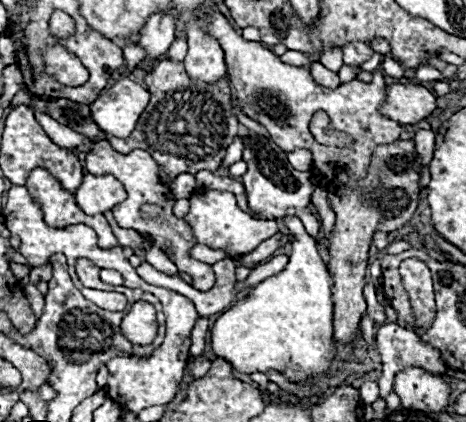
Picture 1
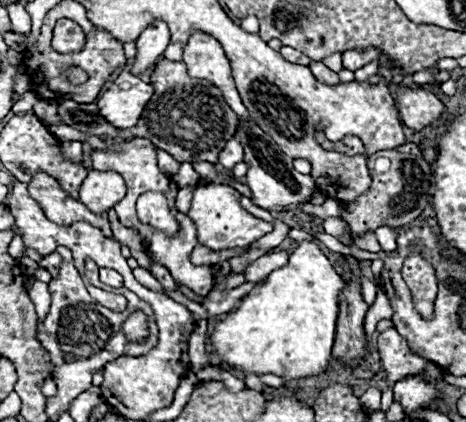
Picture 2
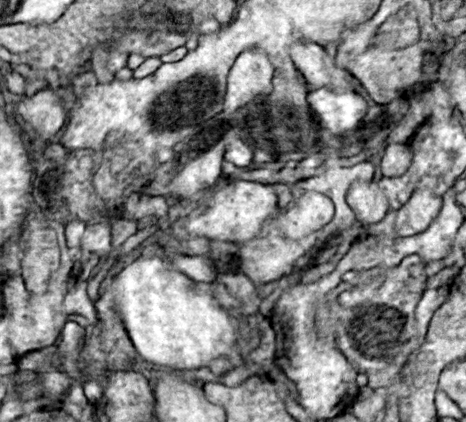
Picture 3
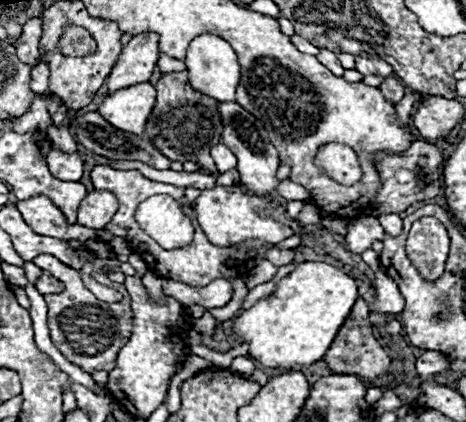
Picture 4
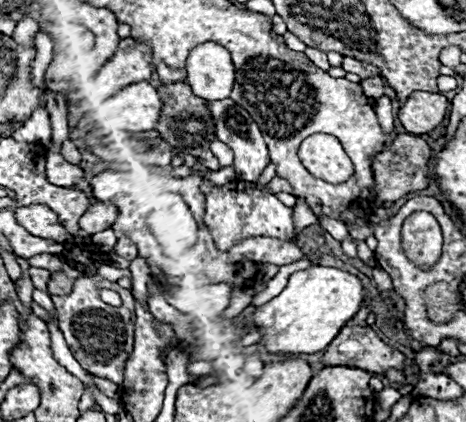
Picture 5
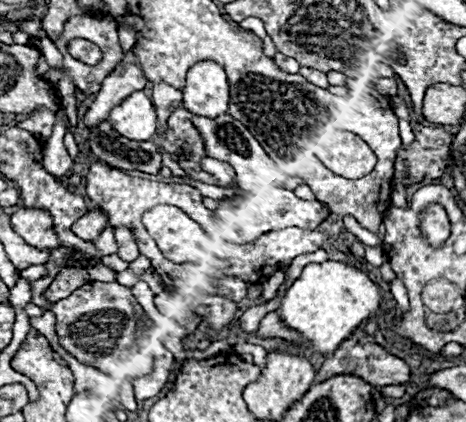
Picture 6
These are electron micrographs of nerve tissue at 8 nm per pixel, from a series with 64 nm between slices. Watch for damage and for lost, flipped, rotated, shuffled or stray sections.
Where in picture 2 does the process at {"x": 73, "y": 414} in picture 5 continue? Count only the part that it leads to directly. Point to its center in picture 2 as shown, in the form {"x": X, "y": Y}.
{"x": 3, "y": 315}

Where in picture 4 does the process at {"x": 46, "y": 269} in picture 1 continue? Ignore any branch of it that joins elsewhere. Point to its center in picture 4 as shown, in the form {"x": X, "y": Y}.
{"x": 48, "y": 284}

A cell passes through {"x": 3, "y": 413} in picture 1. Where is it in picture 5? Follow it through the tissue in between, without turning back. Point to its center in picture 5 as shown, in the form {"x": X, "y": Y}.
{"x": 20, "y": 400}

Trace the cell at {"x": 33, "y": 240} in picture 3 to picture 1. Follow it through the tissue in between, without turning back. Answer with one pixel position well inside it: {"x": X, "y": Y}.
{"x": 417, "y": 279}

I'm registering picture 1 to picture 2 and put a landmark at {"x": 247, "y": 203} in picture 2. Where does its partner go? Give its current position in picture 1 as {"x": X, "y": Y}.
{"x": 246, "y": 206}

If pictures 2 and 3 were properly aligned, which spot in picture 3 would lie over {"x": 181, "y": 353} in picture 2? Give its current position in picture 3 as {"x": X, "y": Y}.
{"x": 282, "y": 348}

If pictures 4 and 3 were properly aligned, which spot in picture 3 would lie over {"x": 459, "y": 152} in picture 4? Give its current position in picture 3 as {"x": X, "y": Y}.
{"x": 15, "y": 157}

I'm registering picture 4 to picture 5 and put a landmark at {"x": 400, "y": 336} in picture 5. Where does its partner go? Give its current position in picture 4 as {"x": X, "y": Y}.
{"x": 402, "y": 341}

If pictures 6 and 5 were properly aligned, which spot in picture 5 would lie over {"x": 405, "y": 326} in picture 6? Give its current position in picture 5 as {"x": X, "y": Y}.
{"x": 404, "y": 321}

